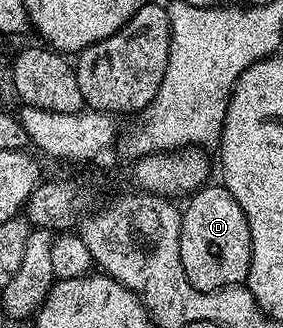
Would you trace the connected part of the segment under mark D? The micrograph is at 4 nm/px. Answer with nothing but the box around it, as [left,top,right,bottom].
[181,186,251,291]

